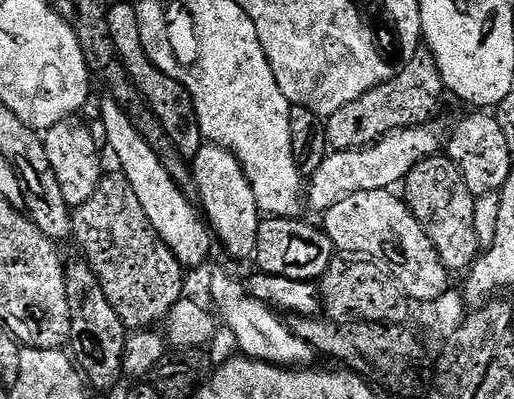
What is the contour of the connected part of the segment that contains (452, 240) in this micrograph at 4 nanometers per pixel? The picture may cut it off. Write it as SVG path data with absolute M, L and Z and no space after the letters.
M437 156L418 163L402 183L402 197L426 236L430 236L444 267L450 272L467 271L482 250L474 232L476 198L466 188L466 180L462 180L462 172L451 158Z

